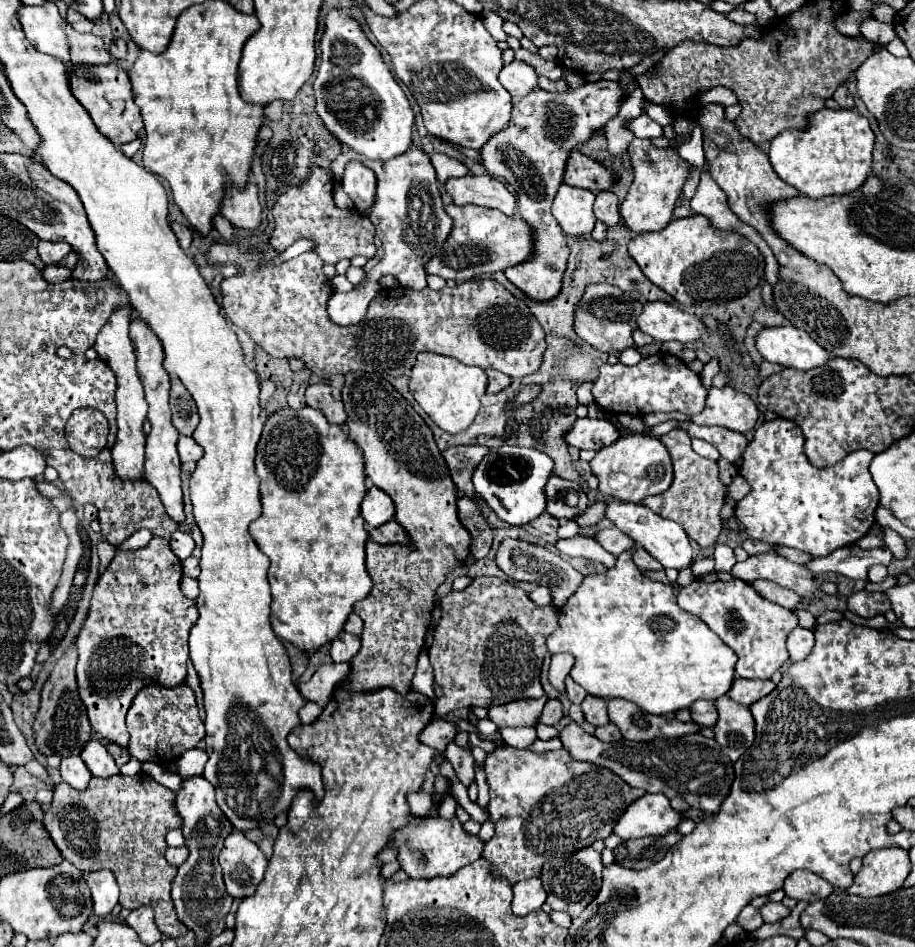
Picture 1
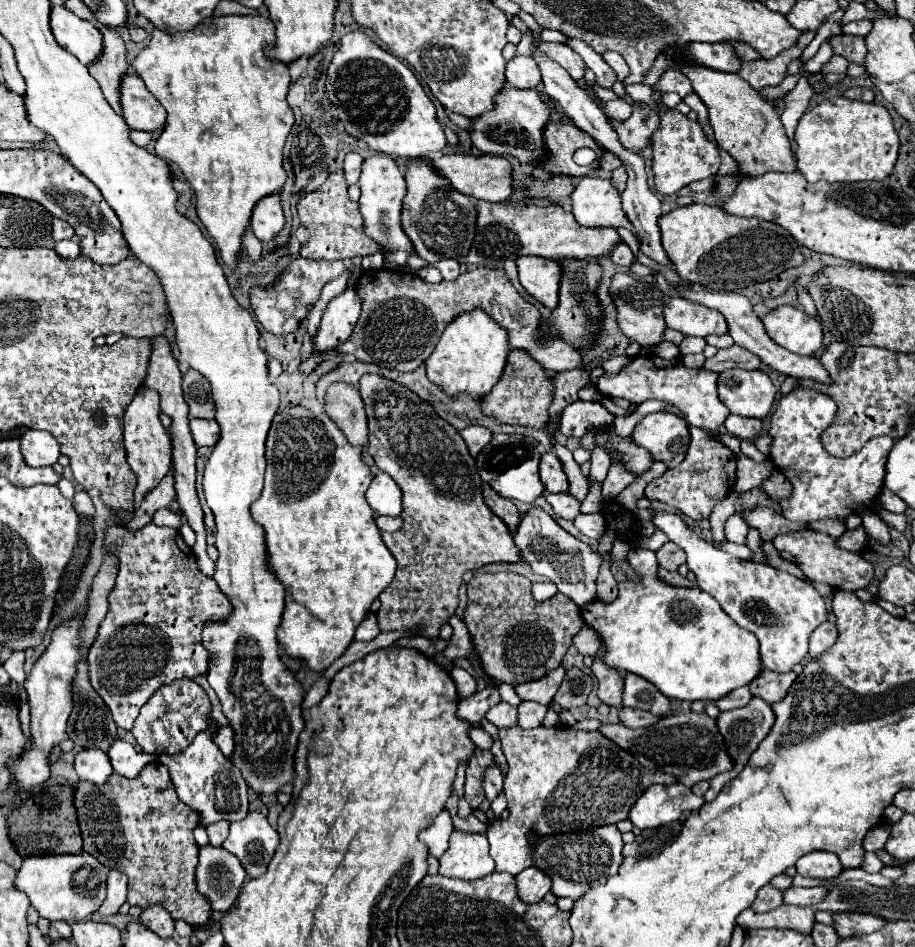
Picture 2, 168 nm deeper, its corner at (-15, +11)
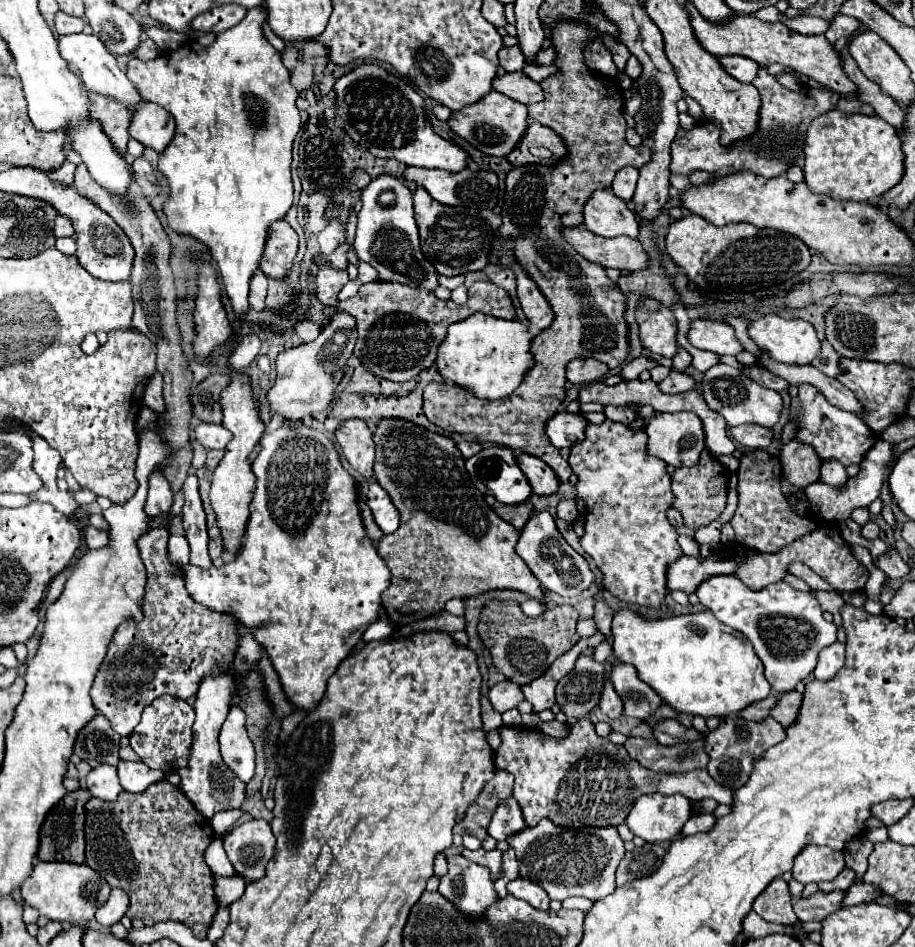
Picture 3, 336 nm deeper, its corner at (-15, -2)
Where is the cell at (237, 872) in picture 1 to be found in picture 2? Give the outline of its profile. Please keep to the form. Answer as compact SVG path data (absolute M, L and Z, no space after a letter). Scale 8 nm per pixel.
M249 812L243 820L233 822L229 836L223 842L223 848L243 862L249 878L265 874L277 846L279 834L261 812Z

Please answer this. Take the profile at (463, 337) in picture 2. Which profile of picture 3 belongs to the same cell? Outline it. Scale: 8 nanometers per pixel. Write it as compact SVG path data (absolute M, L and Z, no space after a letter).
M475 313L449 327L445 341L439 345L437 369L445 381L467 387L477 399L503 399L519 387L527 369L533 365L529 345L531 335L523 323Z

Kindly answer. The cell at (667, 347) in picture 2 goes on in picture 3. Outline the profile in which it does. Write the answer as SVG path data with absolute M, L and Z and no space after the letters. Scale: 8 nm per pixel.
M637 357L637 359L631 359L629 363L625 363L619 371L617 371L617 375L623 379L623 381L633 381L633 379L637 379L639 377L639 373L641 371L651 371L653 367L657 367L657 365L661 365L659 361L655 361L655 359L651 359L651 357Z

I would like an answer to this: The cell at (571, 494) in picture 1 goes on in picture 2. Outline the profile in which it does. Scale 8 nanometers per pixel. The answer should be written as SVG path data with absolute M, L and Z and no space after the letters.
M547 452L541 456L539 474L547 492L567 492L567 476L555 454Z

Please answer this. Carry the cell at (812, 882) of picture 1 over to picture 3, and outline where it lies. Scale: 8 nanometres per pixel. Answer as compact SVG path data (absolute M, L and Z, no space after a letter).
M807 845L795 859L793 879L799 883L821 883L833 881L845 869L845 855L829 847Z

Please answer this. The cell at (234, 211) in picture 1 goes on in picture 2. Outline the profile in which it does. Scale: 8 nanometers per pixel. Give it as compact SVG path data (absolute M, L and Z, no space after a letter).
M279 194L267 196L255 206L251 214L251 230L261 242L273 240L285 228L285 214L279 204Z

